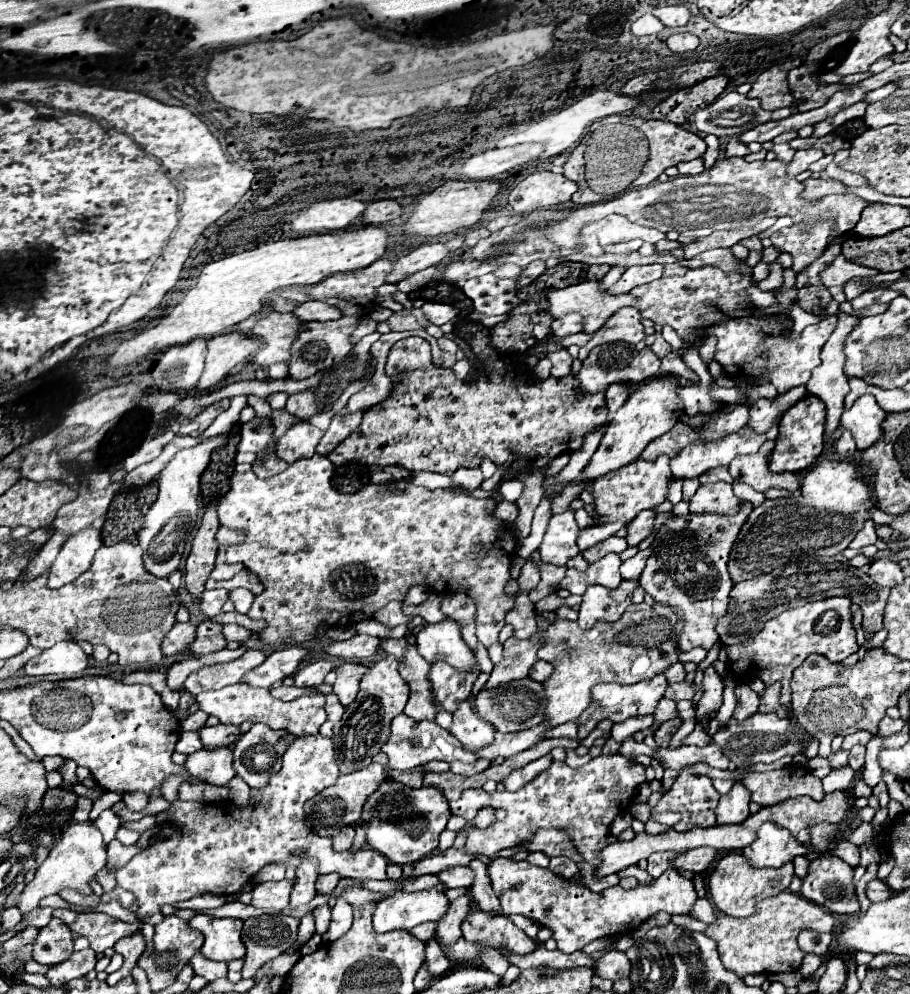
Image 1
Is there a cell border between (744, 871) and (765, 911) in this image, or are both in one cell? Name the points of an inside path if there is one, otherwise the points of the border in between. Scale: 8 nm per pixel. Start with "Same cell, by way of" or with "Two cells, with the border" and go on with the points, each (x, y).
Two cells, with the border (716, 911), (723, 912), (728, 916), (747, 918), (754, 914), (755, 905), (760, 900), (777, 896), (780, 892), (788, 889)

